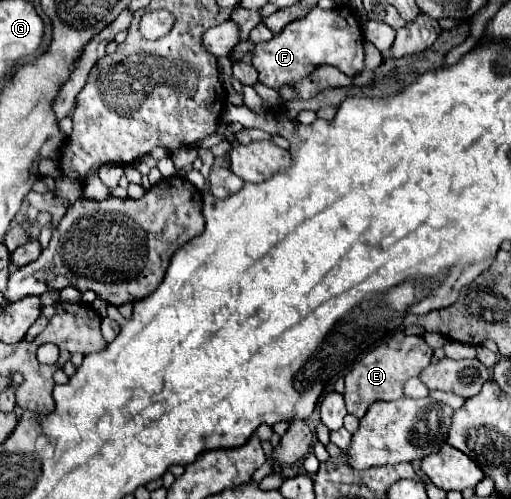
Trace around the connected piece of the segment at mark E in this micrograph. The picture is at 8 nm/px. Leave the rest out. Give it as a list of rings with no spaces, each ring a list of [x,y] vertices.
[[[395,331],[387,341],[377,343],[349,365],[349,373],[345,375],[345,393],[343,393],[347,411],[355,417],[363,417],[369,405],[373,405],[375,401],[401,399],[405,381],[419,375],[431,363],[431,357],[433,357],[433,349],[425,343],[423,337]]]

